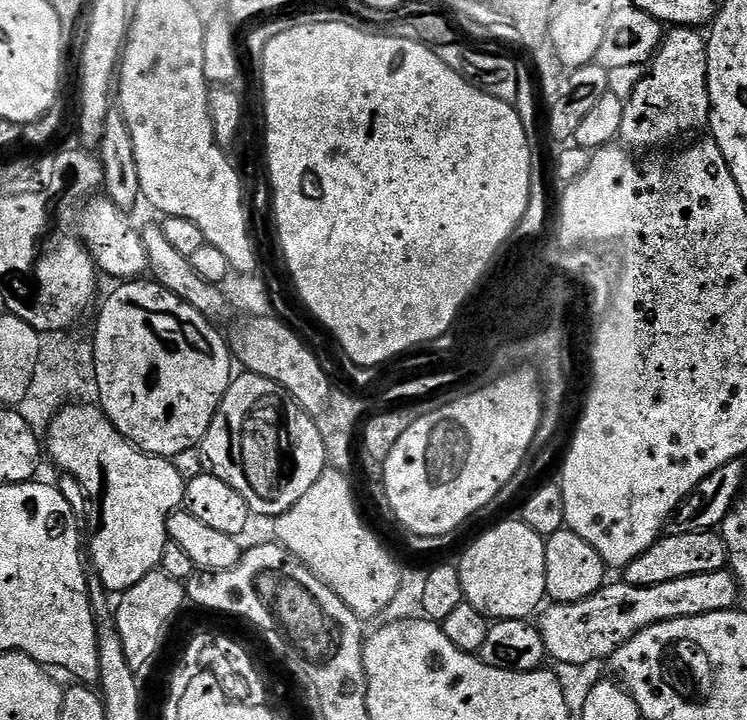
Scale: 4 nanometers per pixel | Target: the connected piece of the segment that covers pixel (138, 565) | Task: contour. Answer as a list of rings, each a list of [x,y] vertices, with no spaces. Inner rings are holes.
[[[72,402],[67,406],[61,407],[52,418],[52,424],[48,428],[46,435],[46,452],[52,455],[52,460],[61,469],[61,473],[69,476],[75,476],[84,488],[89,505],[96,510],[96,525],[92,528],[92,542],[90,548],[92,550],[92,560],[90,556],[90,564],[94,567],[94,574],[101,578],[102,586],[109,594],[123,594],[126,590],[130,590],[130,586],[138,586],[138,582],[142,582],[142,578],[146,578],[146,574],[157,571],[163,562],[163,551],[168,538],[168,520],[178,511],[184,502],[184,490],[186,481],[182,474],[175,468],[173,461],[166,456],[151,456],[149,452],[144,452],[142,449],[131,444],[122,433],[113,426],[110,418],[104,412],[104,409],[97,406],[95,403]]]

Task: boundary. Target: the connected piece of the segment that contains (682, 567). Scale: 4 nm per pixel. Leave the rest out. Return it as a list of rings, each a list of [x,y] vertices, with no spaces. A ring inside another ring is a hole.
[[[677,531],[675,535],[665,535],[650,550],[646,550],[646,554],[634,558],[634,562],[623,569],[623,583],[634,586],[658,586],[662,582],[674,582],[674,578],[690,578],[690,574],[723,572],[729,567],[727,544],[719,531]]]

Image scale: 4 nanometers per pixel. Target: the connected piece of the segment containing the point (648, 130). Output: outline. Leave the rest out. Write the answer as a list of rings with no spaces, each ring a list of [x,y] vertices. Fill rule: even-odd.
[[[673,27],[665,35],[659,50],[650,61],[650,69],[636,84],[632,97],[627,97],[622,114],[622,130],[619,139],[629,149],[656,148],[659,144],[668,144],[695,128],[704,128],[708,123],[708,112],[711,110],[708,93],[708,50],[706,40],[697,29]]]

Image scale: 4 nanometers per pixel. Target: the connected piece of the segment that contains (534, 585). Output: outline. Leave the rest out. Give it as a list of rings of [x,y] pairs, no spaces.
[[[516,518],[482,533],[458,560],[466,603],[492,622],[528,620],[548,595],[544,542],[545,537]]]

